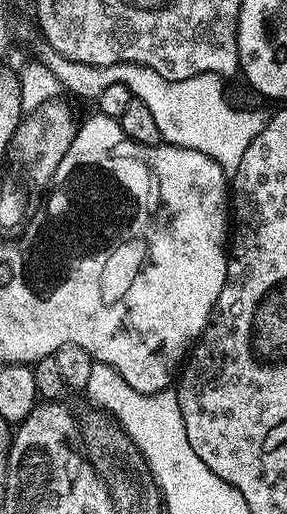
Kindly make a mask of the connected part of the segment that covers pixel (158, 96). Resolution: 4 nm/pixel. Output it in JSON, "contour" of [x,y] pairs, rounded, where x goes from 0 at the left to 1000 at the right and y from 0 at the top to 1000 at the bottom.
{"contour":[[[143,76],[129,84],[125,103],[115,103],[118,117],[171,130],[233,181],[247,179],[331,200],[341,198],[352,177],[366,177],[366,169],[390,161],[449,169],[460,189],[491,193],[491,200],[505,200],[505,208],[533,216],[547,255],[578,280],[700,294],[700,302],[728,302],[794,340],[815,340],[826,325],[840,325],[840,309],[854,304],[868,278],[882,278],[882,270],[895,270],[895,263],[909,263],[909,255],[930,245],[927,218],[913,220],[902,212],[815,212],[791,198],[791,189],[777,183],[780,152],[753,142],[704,142],[659,154],[592,158],[502,126],[300,126],[244,119],[167,80]]]}

